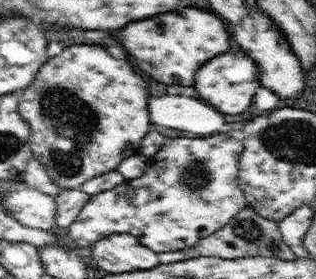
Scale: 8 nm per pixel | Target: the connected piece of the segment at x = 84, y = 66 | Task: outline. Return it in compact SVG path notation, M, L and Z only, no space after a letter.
M73 45L39 68L36 78L21 95L18 113L29 125L33 157L45 167L53 183L61 190L68 190L79 188L98 175L116 171L125 159L140 155L139 145L151 129L147 105L149 87L127 59L115 59L99 45Z

